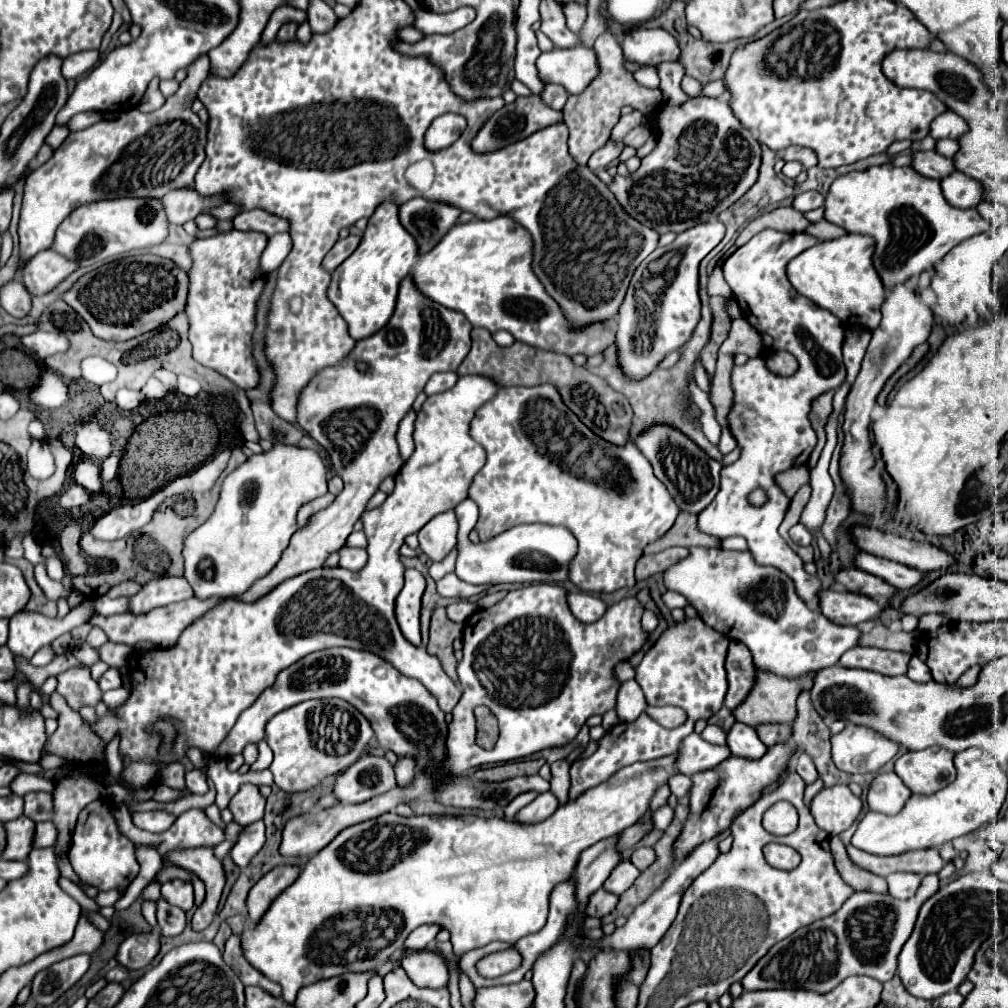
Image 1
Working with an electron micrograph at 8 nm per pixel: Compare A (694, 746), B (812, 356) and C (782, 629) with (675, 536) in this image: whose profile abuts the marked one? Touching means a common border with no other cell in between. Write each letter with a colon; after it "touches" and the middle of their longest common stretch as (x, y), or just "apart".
A: apart
B: touches (704, 532)
C: touches (704, 547)

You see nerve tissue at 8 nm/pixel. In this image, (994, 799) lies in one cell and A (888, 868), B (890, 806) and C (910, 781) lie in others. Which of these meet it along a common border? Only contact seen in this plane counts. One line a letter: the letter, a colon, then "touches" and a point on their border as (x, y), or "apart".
A: touches (891, 855)
B: touches (895, 813)
C: touches (945, 785)

